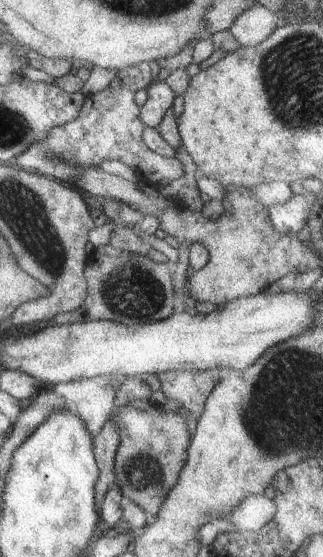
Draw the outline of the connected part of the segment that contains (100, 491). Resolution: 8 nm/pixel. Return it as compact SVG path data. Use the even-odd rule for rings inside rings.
M110 417L102 430L93 438L93 453L99 468L98 482L96 482L96 501L104 497L104 494L112 488L116 480L115 456L118 444L120 444L120 432L116 422Z

